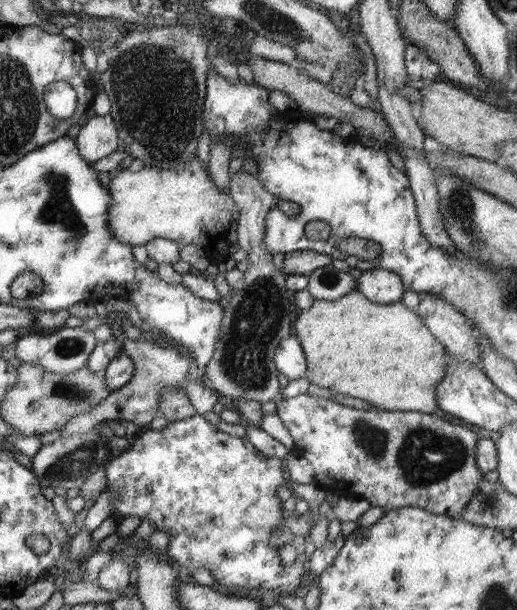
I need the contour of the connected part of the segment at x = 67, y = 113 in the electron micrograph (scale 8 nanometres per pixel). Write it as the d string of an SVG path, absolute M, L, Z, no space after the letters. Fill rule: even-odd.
M56 81L45 86L44 101L47 111L56 118L67 119L74 114L78 97L70 84Z

